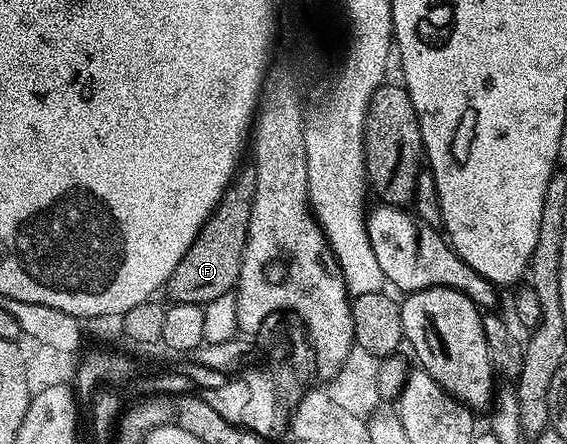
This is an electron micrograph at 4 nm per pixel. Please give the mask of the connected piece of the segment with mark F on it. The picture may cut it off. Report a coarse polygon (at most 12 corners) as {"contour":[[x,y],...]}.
{"contour":[[255,169],[236,171],[165,285],[206,306],[238,285]]}

